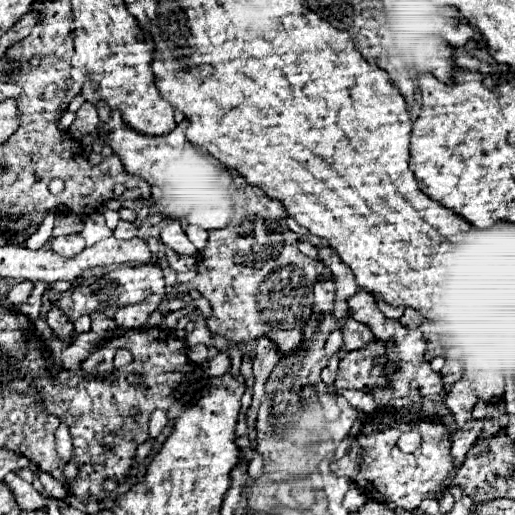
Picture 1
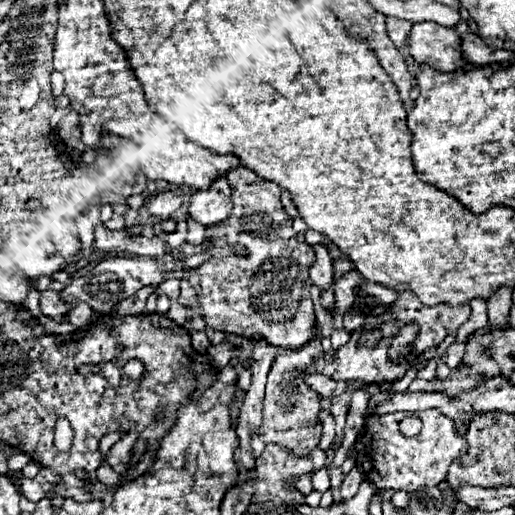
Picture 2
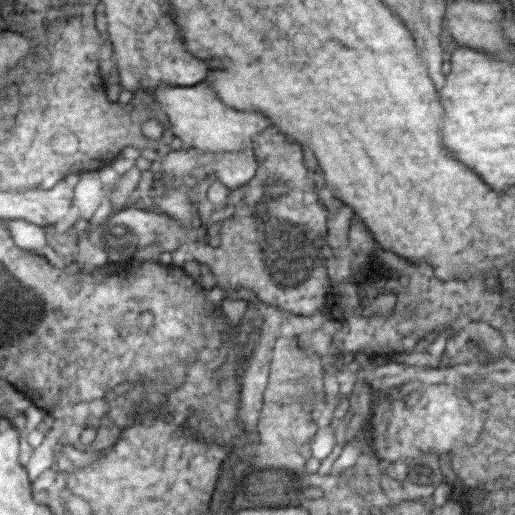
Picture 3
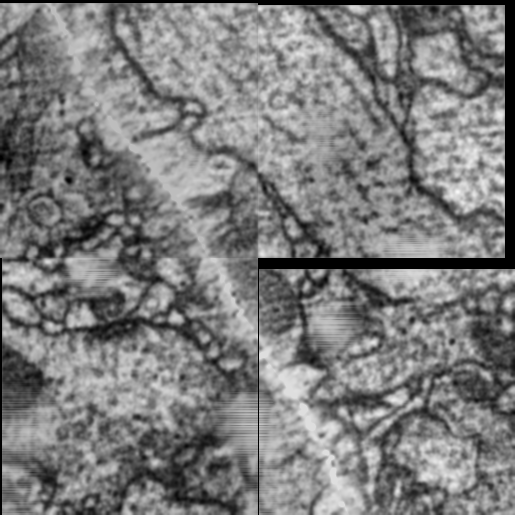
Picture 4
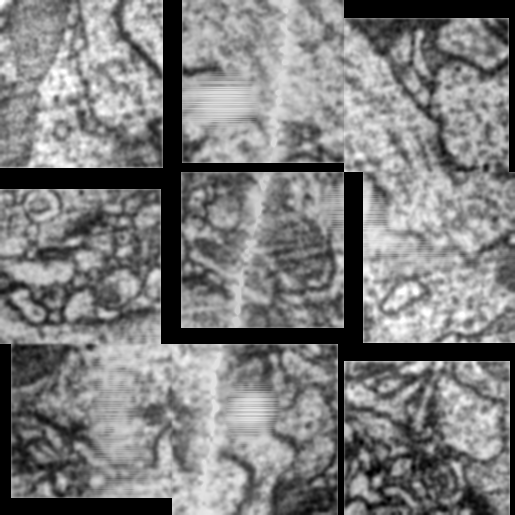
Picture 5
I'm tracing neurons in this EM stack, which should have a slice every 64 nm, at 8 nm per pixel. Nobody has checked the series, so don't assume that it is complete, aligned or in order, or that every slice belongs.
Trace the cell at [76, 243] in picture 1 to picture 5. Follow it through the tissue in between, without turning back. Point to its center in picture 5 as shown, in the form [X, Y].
[86, 260]

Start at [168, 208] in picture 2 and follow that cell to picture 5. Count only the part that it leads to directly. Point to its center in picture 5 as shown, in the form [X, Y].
[151, 215]

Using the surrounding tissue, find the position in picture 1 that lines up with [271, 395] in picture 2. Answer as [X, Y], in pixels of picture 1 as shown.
[270, 405]

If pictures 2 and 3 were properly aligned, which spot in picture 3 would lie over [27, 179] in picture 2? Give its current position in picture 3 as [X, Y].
[63, 116]

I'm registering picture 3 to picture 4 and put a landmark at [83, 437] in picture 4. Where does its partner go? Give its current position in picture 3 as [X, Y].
[84, 370]

